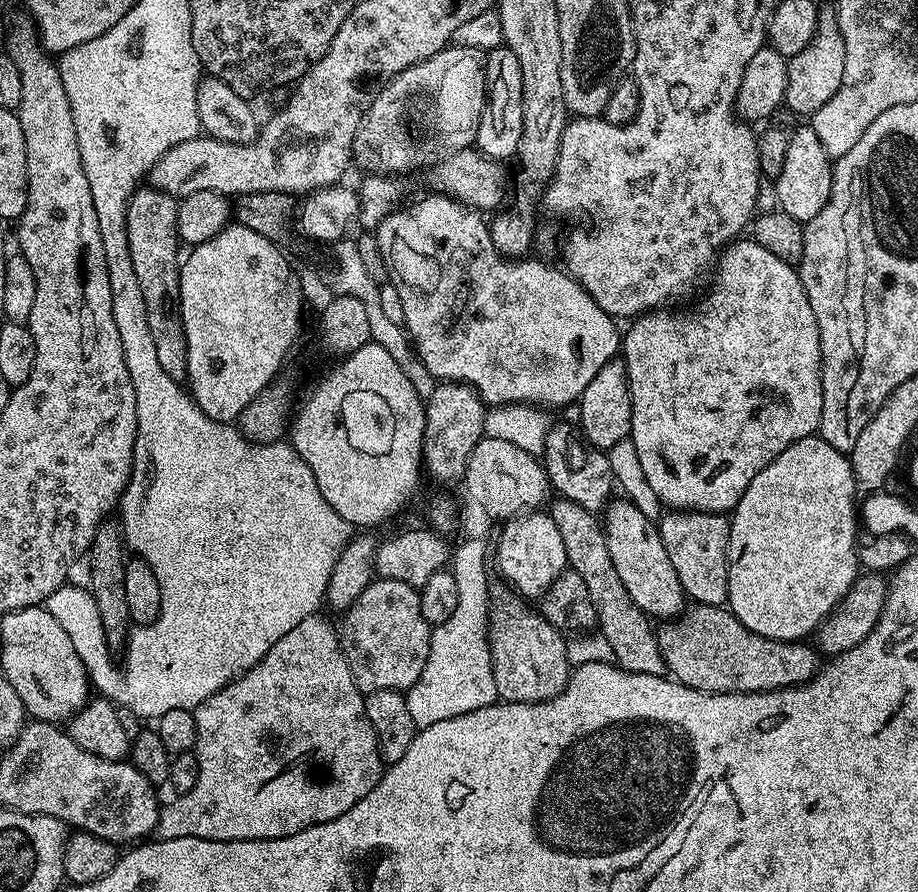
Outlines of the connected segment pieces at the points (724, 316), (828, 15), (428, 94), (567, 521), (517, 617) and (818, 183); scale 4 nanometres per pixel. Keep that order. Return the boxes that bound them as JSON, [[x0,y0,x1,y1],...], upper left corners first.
[[622,238,822,514],[784,7,846,118],[352,46,486,174],[550,498,666,675],[488,587,568,704],[774,126,833,222]]

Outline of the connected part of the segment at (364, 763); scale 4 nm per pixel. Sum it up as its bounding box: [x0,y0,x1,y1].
[155,614,386,840]

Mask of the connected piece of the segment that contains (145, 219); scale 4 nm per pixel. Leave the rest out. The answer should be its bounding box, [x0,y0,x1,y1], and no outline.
[126,187,188,381]

